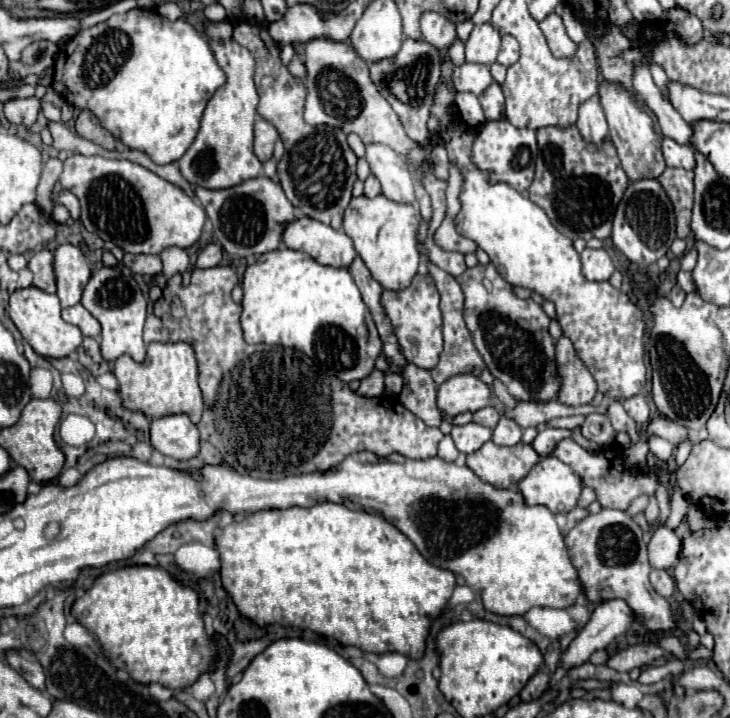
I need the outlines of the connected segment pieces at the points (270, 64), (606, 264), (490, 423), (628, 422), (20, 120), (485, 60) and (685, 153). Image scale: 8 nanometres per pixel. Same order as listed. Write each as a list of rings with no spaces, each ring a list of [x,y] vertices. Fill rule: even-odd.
[[[240,22],[234,28],[234,40],[240,46],[248,48],[256,62],[254,82],[260,94],[258,114],[276,126],[284,142],[286,152],[278,162],[278,180],[286,192],[286,198],[294,204],[294,208],[298,208],[300,214],[340,230],[344,210],[348,208],[352,198],[352,184],[356,182],[358,160],[346,142],[346,134],[330,126],[310,126],[304,122],[302,114],[306,88],[302,80],[294,78],[280,62],[280,48],[270,38],[266,24]],[[264,78],[272,78],[272,82],[264,86]]]
[[[586,248],[580,254],[580,258],[582,258],[582,274],[588,280],[608,280],[614,272],[612,258],[608,256],[608,252],[604,248],[600,248],[600,250]]]
[[[486,406],[486,408],[478,410],[478,412],[472,416],[472,422],[484,424],[484,426],[488,426],[488,428],[494,428],[494,426],[498,424],[498,420],[500,420],[500,414],[498,414],[492,406]]]
[[[612,402],[612,404],[610,404],[610,408],[608,408],[608,418],[610,418],[610,422],[612,422],[612,426],[614,426],[616,432],[632,432],[634,422],[632,422],[632,418],[626,414],[626,410],[624,410],[624,406],[622,406],[620,402]]]
[[[36,96],[32,98],[14,98],[4,102],[4,116],[8,116],[14,124],[32,126],[36,122],[36,116],[40,112],[40,100]]]
[[[492,24],[474,26],[468,42],[466,42],[466,62],[478,64],[494,64],[500,50],[500,32],[492,28]]]
[[[662,138],[662,152],[666,166],[680,166],[686,170],[694,168],[694,152],[688,146],[676,144],[672,138]]]

